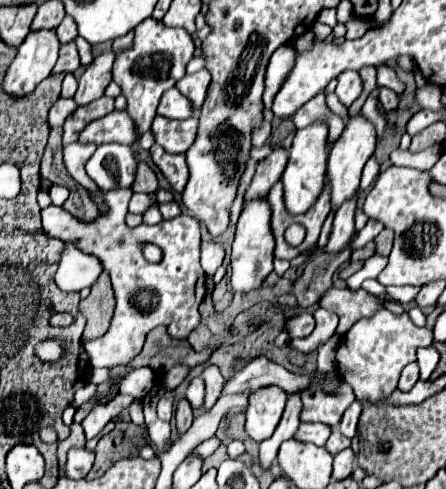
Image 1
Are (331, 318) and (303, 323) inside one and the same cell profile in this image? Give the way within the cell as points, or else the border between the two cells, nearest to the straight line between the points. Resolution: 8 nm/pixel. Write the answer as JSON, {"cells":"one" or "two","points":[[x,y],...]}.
{"cells":"two","points":[[291,340],[295,338],[308,337],[315,330],[316,319],[314,318],[313,311]]}

